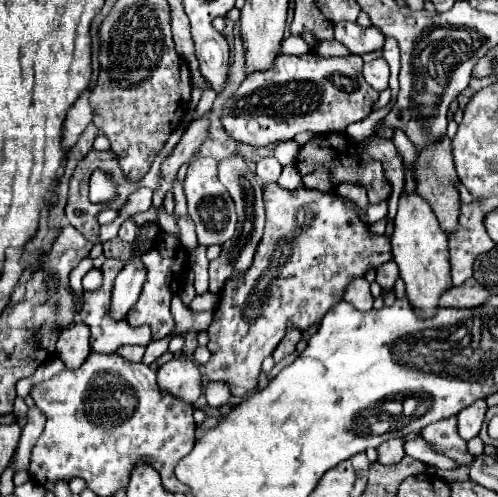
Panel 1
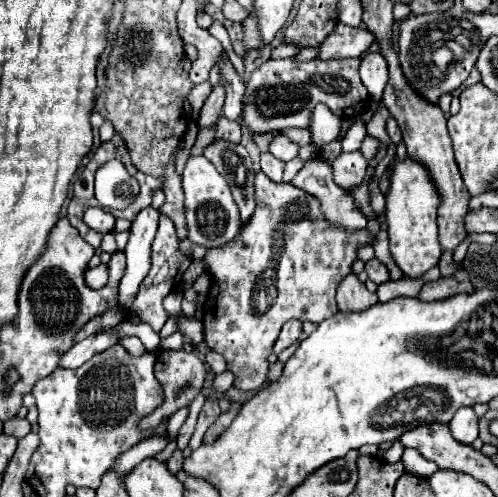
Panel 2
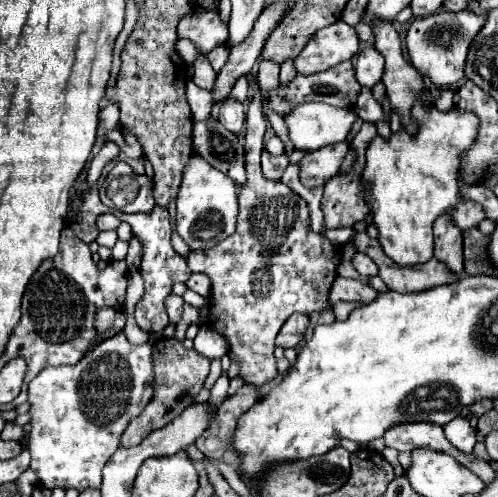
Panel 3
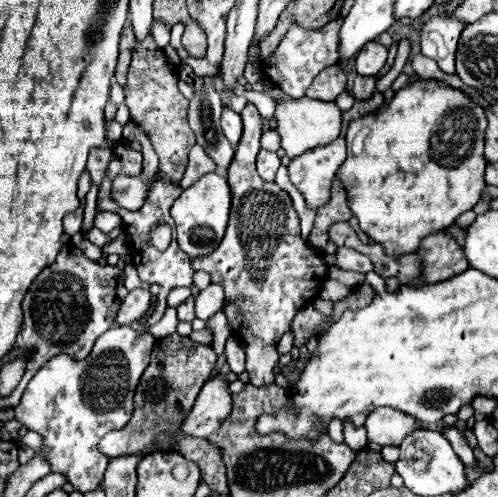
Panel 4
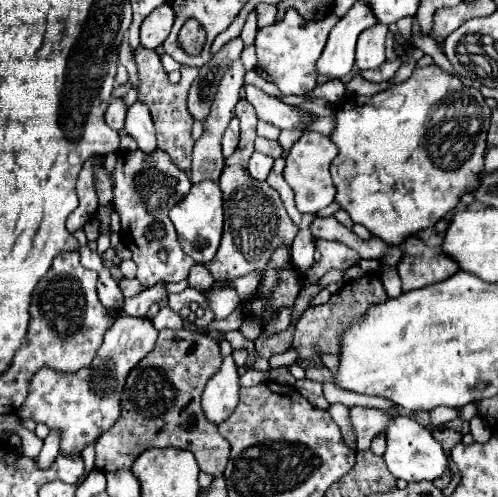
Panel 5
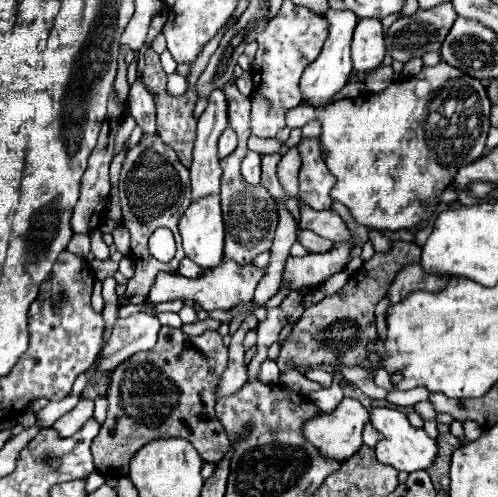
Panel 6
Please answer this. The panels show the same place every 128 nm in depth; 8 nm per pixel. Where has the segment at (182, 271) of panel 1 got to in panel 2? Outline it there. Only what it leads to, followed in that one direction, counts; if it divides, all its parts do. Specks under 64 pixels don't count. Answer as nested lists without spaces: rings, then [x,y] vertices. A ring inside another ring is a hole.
[[[160,216],[160,226],[158,226],[156,238],[154,238],[154,244],[152,244],[152,268],[150,268],[148,276],[142,280],[142,284],[140,284],[140,290],[136,294],[136,300],[132,302],[128,320],[130,322],[146,322],[156,332],[160,332],[162,326],[168,320],[168,314],[162,308],[162,300],[174,288],[178,288],[178,284],[182,282],[182,274],[186,272],[186,268],[190,266],[190,262],[192,262],[192,258],[186,256],[186,254],[182,254],[178,250],[178,236],[176,236],[176,228],[174,228],[172,220],[168,220],[168,216]]]

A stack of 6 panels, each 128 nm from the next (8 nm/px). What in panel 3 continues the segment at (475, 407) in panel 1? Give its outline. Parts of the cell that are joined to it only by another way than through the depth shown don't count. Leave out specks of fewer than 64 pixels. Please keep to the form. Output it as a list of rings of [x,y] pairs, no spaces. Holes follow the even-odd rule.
[[[456,418],[444,426],[448,442],[462,454],[472,454],[476,440],[476,429],[470,426],[466,418]]]

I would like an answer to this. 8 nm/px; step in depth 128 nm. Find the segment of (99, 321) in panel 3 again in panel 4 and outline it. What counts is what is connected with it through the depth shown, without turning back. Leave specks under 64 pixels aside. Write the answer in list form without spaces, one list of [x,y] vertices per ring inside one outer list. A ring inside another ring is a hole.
[[[136,288],[136,290],[130,290],[128,296],[122,300],[120,304],[120,312],[118,312],[118,318],[116,322],[118,324],[132,324],[140,318],[144,318],[150,310],[150,292],[146,288]]]

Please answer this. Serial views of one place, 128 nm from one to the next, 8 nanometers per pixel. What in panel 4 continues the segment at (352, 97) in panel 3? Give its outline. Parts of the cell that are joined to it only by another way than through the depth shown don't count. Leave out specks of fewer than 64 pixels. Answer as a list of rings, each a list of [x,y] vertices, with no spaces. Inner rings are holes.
[[[338,64],[324,68],[316,80],[312,82],[312,88],[308,88],[308,98],[332,102],[338,94],[346,92],[346,74],[340,70]]]

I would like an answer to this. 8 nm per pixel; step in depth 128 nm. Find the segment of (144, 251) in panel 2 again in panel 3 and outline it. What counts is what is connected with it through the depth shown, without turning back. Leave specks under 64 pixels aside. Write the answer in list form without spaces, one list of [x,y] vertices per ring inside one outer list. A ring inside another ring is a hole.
[[[134,174],[132,178],[138,180],[140,184],[140,192],[136,196],[134,202],[126,204],[122,210],[124,212],[150,212],[154,208],[154,198],[152,198],[152,178],[148,174]],[[134,238],[130,240],[130,248],[128,248],[128,256],[126,256],[126,264],[128,268],[134,272],[140,266],[140,242],[136,242]]]

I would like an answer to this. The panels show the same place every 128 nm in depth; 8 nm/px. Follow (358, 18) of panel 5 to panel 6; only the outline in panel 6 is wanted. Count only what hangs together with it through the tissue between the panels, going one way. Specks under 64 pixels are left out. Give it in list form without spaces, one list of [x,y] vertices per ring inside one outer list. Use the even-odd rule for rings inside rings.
[[[326,10],[324,12],[326,20],[330,22],[330,36],[324,42],[324,48],[320,56],[304,70],[302,80],[300,80],[300,92],[302,92],[302,102],[308,106],[326,106],[332,102],[334,94],[344,88],[348,82],[348,76],[352,72],[352,60],[350,60],[350,40],[352,32],[356,26],[356,16],[348,10]]]

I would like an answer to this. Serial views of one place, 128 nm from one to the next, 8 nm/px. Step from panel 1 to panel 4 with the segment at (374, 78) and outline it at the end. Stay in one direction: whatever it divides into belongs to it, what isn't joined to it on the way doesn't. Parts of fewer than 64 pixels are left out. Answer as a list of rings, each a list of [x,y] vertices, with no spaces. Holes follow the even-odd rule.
[[[370,40],[364,44],[364,48],[356,56],[356,72],[362,76],[378,76],[382,66],[386,64],[388,50],[378,44],[376,40]]]

